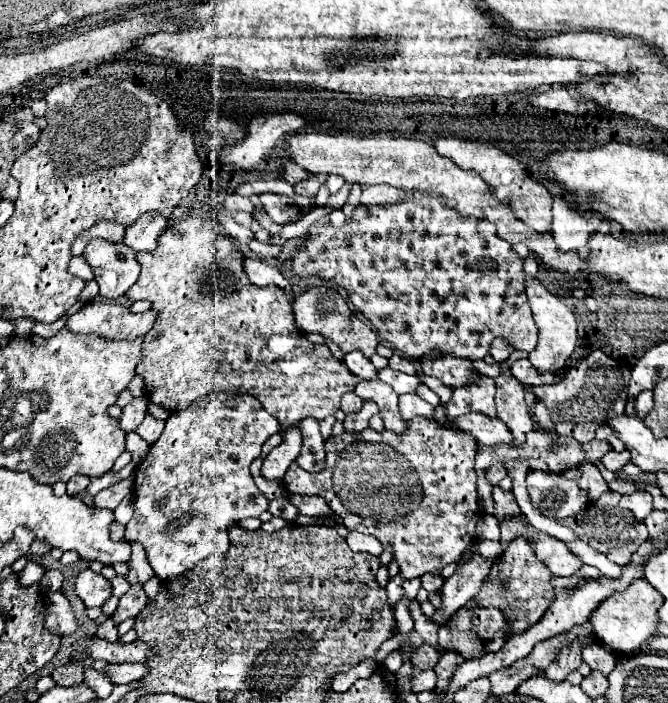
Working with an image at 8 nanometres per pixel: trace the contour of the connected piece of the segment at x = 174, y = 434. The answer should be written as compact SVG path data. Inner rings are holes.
M212 392L192 402L192 406L188 406L186 410L172 412L172 416L166 420L162 436L152 444L148 456L136 466L136 512L134 518L126 524L126 540L136 540L144 544L148 562L152 564L160 580L180 576L184 570L190 570L192 566L196 566L196 562L200 562L206 556L226 554L230 548L228 526L248 516L260 516L264 510L268 510L268 498L254 484L248 462L260 456L262 444L276 432L280 432L280 424L276 422L276 418L272 418L262 408L262 404L250 394ZM186 512L194 512L192 520L176 532L168 532L168 524L174 518L184 516Z

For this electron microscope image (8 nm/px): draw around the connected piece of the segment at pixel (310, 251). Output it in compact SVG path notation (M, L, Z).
M410 196L404 202L398 202L398 204L392 204L392 206L356 206L354 214L346 220L346 224L342 228L334 228L332 224L312 226L308 230L308 234L306 234L306 240L296 248L292 272L296 276L302 276L302 278L304 276L318 276L322 280L332 280L338 286L342 286L346 290L346 294L348 294L348 300L354 304L356 312L360 312L366 320L370 320L370 324L380 334L380 338L390 342L392 348L398 350L400 354L410 356L414 360L418 360L422 354L428 354L428 352L434 352L434 350L444 352L444 354L452 352L452 354L456 354L460 358L468 358L468 360L482 360L488 354L488 346L496 336L508 338L508 342L516 350L532 352L536 348L536 324L532 320L532 312L530 312L528 298L526 298L526 292L524 292L526 272L522 270L522 258L512 250L512 246L508 242L498 238L496 226L492 222L462 216L456 210L444 206L442 200L438 202L434 198Z

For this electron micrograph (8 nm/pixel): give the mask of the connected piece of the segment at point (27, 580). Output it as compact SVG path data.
M28 558L28 564L26 568L20 572L20 584L22 586L30 586L30 584L36 584L40 582L40 578L46 574L46 568L42 564L38 564L36 560Z

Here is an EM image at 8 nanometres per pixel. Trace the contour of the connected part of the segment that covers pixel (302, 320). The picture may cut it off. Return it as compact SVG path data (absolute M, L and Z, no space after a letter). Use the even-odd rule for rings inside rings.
M310 288L308 292L296 296L296 300L292 302L292 308L294 308L294 316L296 316L296 326L304 334L306 332L318 332L318 334L334 340L342 352L360 350L366 358L376 354L376 346L378 346L376 332L348 308L348 302L344 300L342 294L338 294L334 290Z

